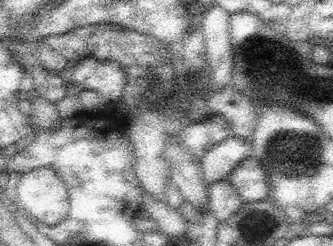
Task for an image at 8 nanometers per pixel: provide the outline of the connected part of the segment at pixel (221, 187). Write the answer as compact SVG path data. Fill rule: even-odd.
M222 180L212 184L212 188L208 190L208 212L216 218L218 224L226 222L232 214L236 214L242 206L242 200L238 198L238 194L234 192L230 180Z

